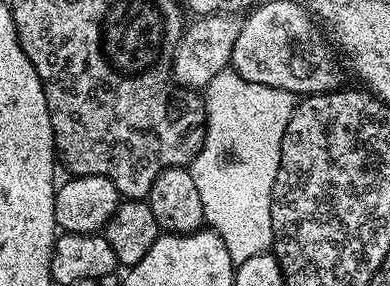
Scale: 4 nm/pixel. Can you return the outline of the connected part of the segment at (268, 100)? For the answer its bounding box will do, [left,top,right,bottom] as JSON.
[189,70,296,266]

